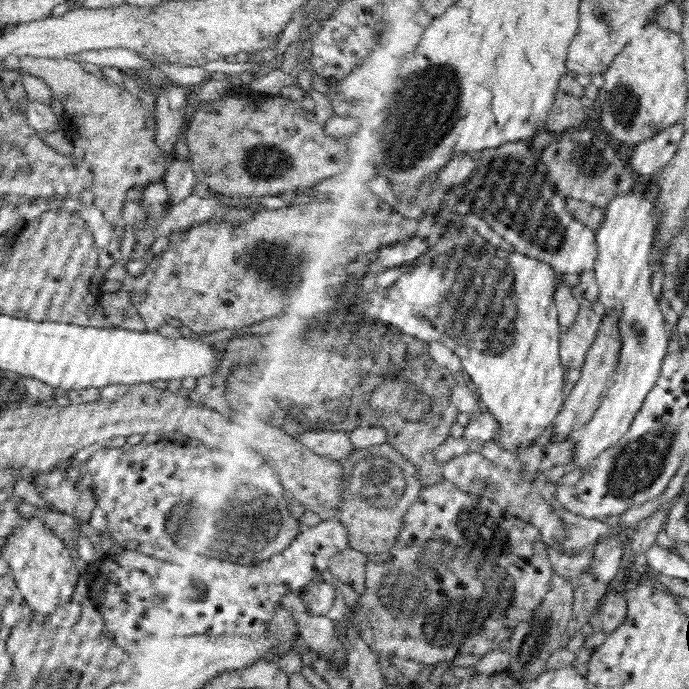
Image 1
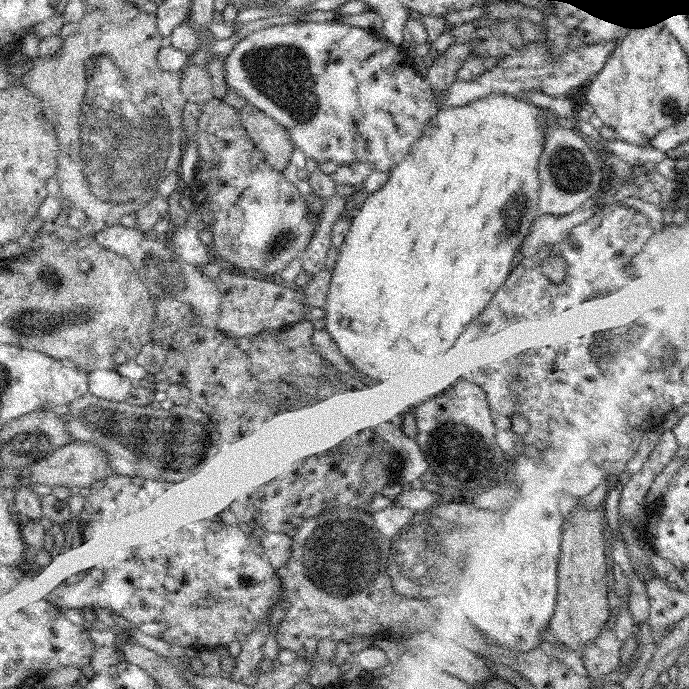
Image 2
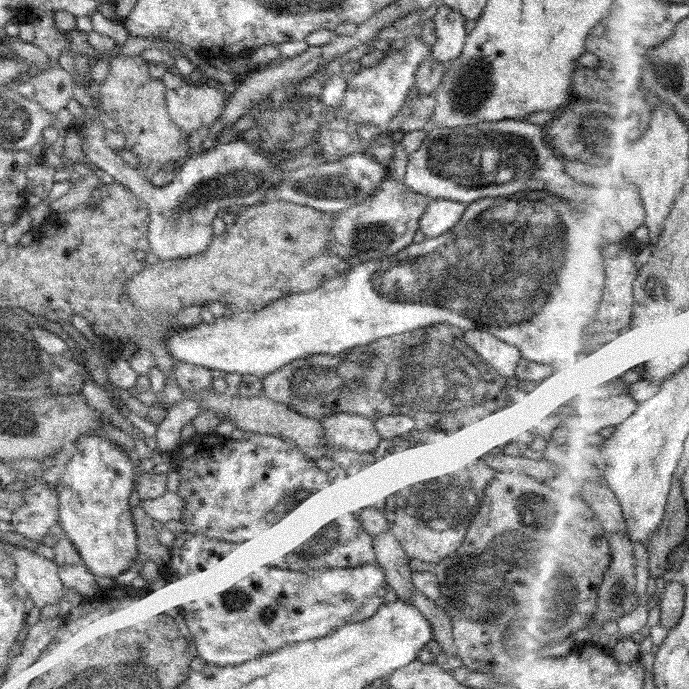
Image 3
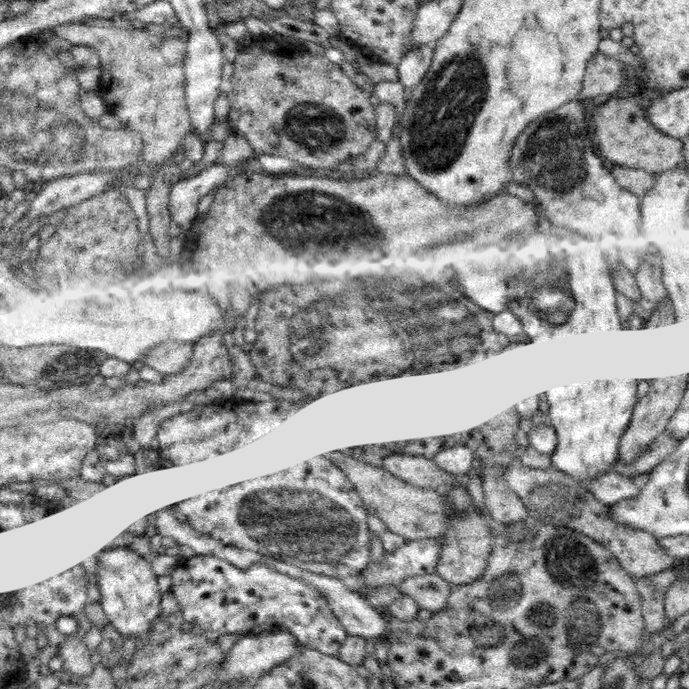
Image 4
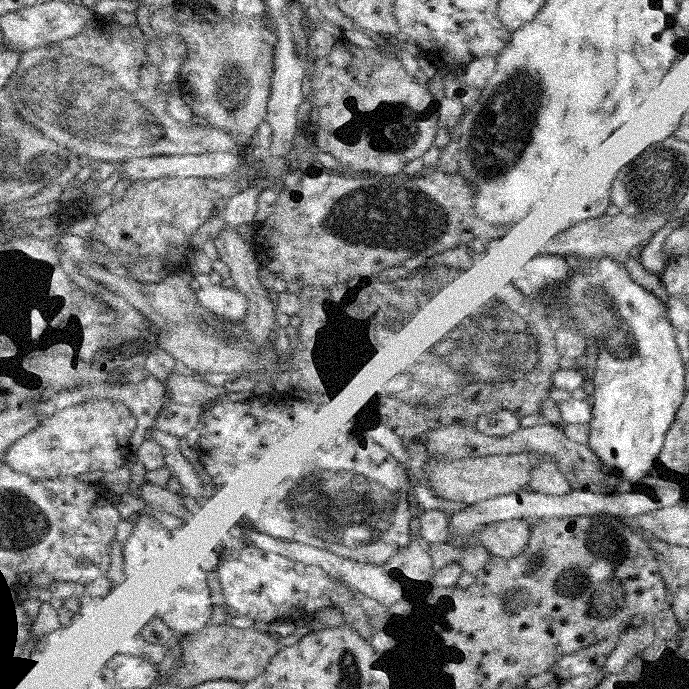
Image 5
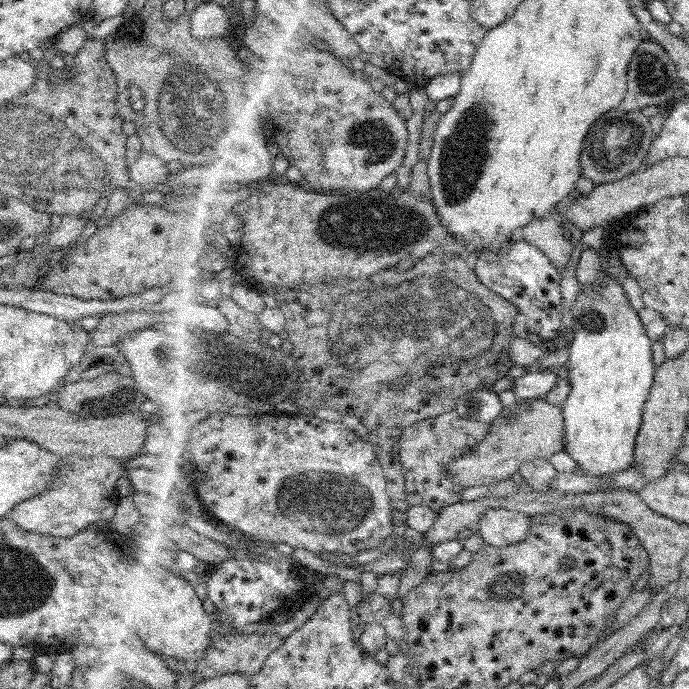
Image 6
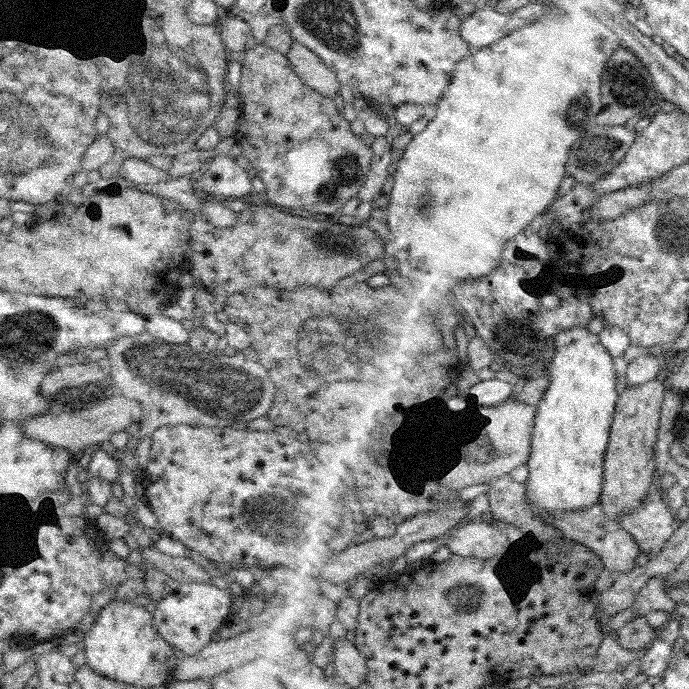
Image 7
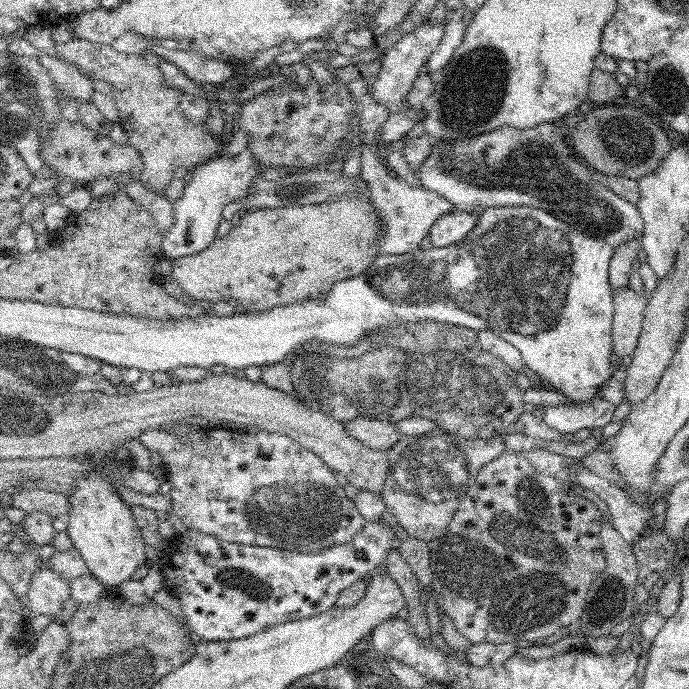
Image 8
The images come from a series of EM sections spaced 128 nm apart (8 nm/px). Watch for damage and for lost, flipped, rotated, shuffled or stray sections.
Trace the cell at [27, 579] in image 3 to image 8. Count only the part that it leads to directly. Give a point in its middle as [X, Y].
[50, 591]

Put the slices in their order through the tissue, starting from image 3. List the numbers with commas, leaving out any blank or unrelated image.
3, 8, 1, 4, 5, 6, 7, 2

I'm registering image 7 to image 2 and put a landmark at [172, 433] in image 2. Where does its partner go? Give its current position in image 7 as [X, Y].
[232, 382]

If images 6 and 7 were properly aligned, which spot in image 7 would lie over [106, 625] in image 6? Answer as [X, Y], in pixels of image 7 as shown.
[60, 614]

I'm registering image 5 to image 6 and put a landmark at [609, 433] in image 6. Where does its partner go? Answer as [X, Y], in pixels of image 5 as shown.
[629, 462]

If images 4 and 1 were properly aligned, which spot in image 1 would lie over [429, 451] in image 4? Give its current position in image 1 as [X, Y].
[352, 426]

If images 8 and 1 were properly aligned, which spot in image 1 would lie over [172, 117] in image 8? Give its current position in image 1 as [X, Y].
[120, 133]

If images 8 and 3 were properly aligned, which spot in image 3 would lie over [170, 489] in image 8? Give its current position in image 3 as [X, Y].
[164, 492]

